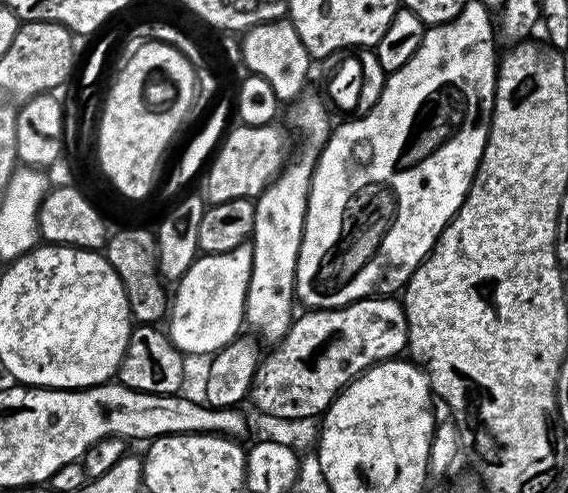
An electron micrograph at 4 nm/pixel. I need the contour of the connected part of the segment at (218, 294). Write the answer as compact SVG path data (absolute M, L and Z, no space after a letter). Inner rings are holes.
M242 244L229 253L205 253L197 256L175 286L176 302L173 305L171 302L166 326L172 346L185 355L193 353L196 357L207 358L233 344L244 325L244 304L251 275L251 244Z

